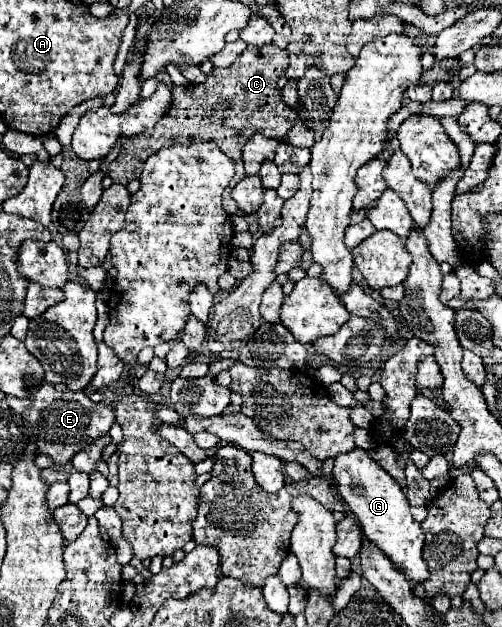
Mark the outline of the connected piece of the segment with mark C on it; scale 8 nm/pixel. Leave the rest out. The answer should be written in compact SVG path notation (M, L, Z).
M275 44L267 46L247 46L237 62L229 68L215 68L205 84L191 84L191 86L175 86L175 102L169 108L167 116L155 124L153 134L141 132L139 136L131 136L131 140L125 140L119 156L109 164L109 176L117 184L129 184L135 180L145 160L155 154L159 148L173 146L173 144L195 144L195 142L215 142L227 156L237 164L237 174L229 183L223 194L223 208L229 216L237 214L239 208L235 200L231 198L231 190L245 178L243 162L241 162L241 150L243 144L255 134L263 134L275 140L283 140L287 132L295 126L297 112L283 104L281 90L277 88L277 80L285 74L289 64L287 52L277 48Z

